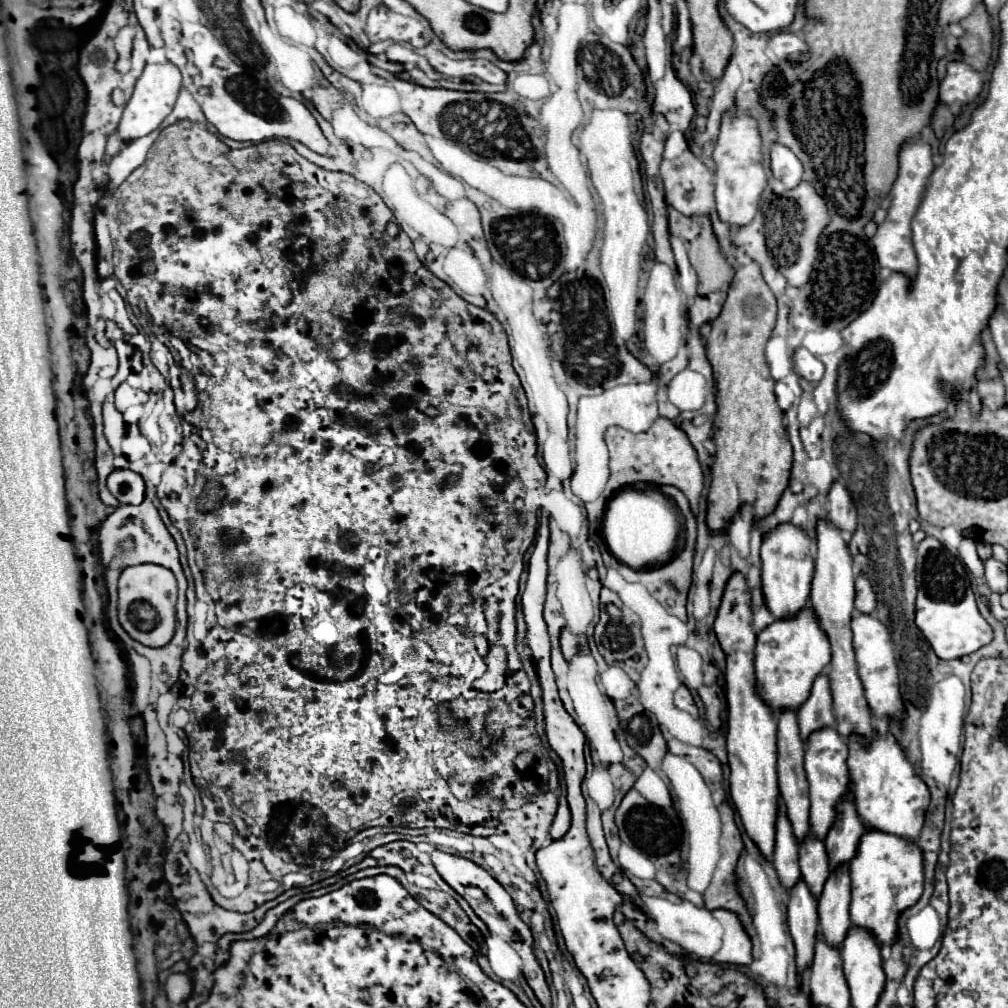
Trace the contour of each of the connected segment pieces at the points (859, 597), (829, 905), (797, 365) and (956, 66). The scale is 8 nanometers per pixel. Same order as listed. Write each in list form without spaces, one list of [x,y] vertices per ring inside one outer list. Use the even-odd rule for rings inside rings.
[[[860,573],[856,577],[856,611],[872,613],[874,607],[876,607],[876,593],[874,593],[866,573]]]
[[[848,863],[838,865],[826,879],[818,897],[820,929],[830,945],[840,947],[844,929],[850,925],[850,871]]]
[[[800,347],[794,353],[794,371],[808,381],[820,381],[824,375],[824,363],[816,355],[812,355],[808,349]]]
[[[950,61],[948,73],[940,85],[940,99],[946,105],[960,101],[962,105],[972,103],[982,91],[982,73],[972,69],[964,61]]]

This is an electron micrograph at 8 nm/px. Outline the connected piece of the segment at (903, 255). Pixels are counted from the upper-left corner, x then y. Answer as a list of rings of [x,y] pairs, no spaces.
[[[920,139],[906,141],[904,149],[900,151],[900,173],[898,173],[898,179],[892,187],[892,203],[890,203],[886,221],[878,227],[876,235],[872,237],[874,251],[876,251],[880,267],[884,267],[892,273],[902,273],[910,281],[914,281],[916,269],[918,269],[916,253],[914,253],[912,239],[910,239],[912,237],[910,235],[910,221],[912,221],[912,217],[914,217],[914,213],[920,205],[920,199],[926,191],[926,183],[928,183],[928,177],[930,177],[932,171],[934,171],[934,163],[932,163],[932,157],[930,157],[930,145],[922,143]]]

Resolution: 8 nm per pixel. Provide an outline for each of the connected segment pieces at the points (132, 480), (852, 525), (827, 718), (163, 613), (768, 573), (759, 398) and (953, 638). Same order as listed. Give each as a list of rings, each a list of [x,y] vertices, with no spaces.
[[[116,469],[108,477],[108,491],[120,501],[128,505],[140,505],[144,499],[144,481],[138,473],[130,469]]]
[[[834,481],[828,493],[828,515],[830,521],[842,529],[842,531],[854,531],[856,529],[856,505],[852,503],[852,497],[848,489]]]
[[[820,673],[812,685],[810,697],[800,705],[798,725],[800,737],[806,741],[808,735],[816,729],[834,725],[834,711],[832,711],[832,693],[830,693],[830,679],[828,673]]]
[[[160,565],[126,567],[118,579],[118,619],[124,631],[148,647],[164,647],[176,629],[176,577]]]
[[[780,523],[776,529],[762,535],[762,593],[766,607],[772,611],[774,617],[792,617],[800,605],[808,603],[810,597],[810,583],[812,583],[812,539],[808,533],[794,523]]]
[[[756,261],[736,269],[734,281],[728,289],[728,299],[722,313],[710,323],[712,331],[706,339],[706,355],[714,369],[714,379],[718,387],[718,413],[714,419],[714,465],[712,465],[712,485],[708,493],[708,525],[712,531],[726,529],[742,503],[750,503],[754,517],[766,517],[776,507],[784,489],[788,487],[790,467],[792,467],[792,445],[788,441],[786,427],[782,425],[782,409],[776,403],[774,379],[770,375],[764,347],[772,335],[776,323],[776,299],[766,285]]]
[[[926,537],[918,545],[918,569],[916,569],[918,597],[914,623],[940,659],[960,659],[988,645],[994,637],[992,627],[980,615],[976,597],[970,587],[970,579],[964,563],[954,557],[938,539]]]

